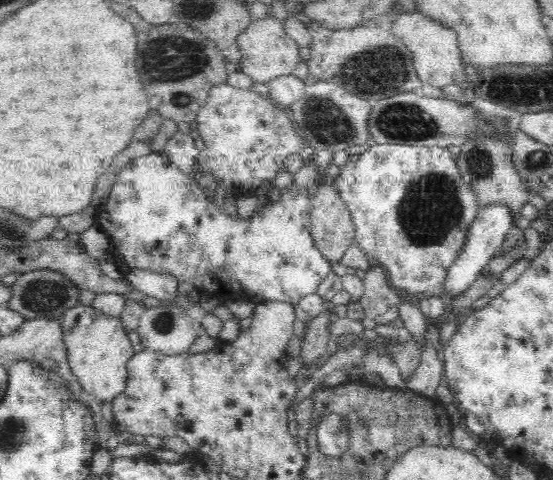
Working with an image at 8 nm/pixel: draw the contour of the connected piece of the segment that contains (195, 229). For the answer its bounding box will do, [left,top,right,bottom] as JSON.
[97,152,331,305]

